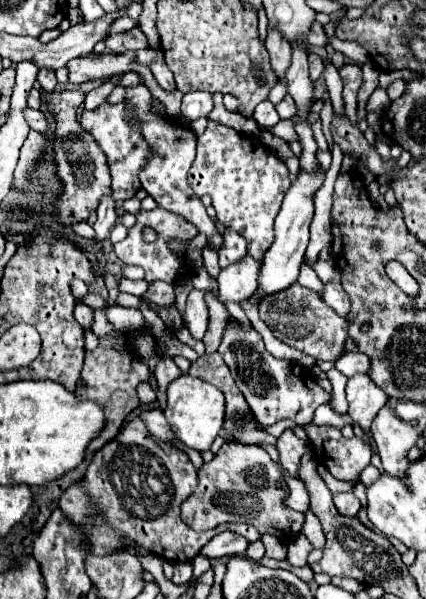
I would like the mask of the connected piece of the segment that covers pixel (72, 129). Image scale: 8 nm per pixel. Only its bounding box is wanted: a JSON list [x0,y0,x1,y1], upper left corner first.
[48,90,110,224]

